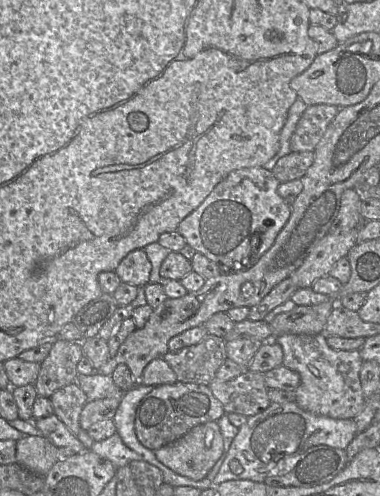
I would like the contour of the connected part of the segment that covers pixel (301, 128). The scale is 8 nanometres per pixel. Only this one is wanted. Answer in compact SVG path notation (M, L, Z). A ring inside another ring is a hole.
M328 104L308 106L291 137L291 151L314 152L339 109L337 106Z

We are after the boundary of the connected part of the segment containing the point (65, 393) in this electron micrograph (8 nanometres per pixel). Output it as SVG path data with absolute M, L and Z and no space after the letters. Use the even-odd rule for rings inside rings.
M73 383L58 389L49 399L53 405L53 414L67 426L87 450L91 450L95 441L80 425L80 414L88 403L85 392Z

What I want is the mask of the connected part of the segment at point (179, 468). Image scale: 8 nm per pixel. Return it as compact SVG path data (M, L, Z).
M216 421L206 422L154 452L175 473L203 480L224 453L223 437Z

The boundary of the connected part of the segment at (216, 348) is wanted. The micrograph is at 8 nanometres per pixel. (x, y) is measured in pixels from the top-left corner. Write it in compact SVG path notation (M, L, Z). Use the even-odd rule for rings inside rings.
M208 334L196 345L169 351L163 359L173 369L179 382L208 386L227 359L225 340Z

